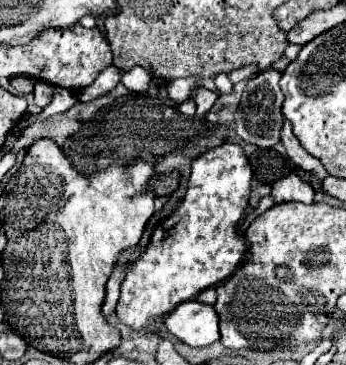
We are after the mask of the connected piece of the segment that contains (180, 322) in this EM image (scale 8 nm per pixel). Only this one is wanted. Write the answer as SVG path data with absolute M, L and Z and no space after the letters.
M186 301L164 317L166 329L188 347L206 347L220 339L218 315L212 305Z

